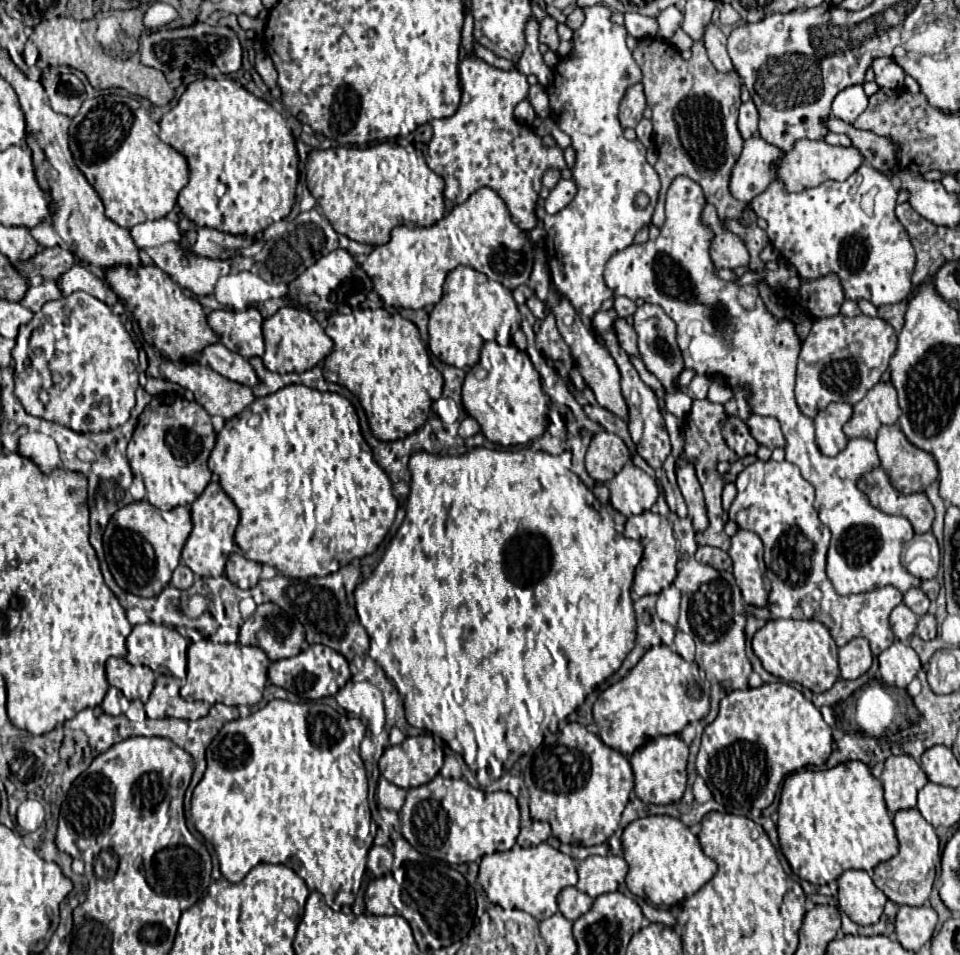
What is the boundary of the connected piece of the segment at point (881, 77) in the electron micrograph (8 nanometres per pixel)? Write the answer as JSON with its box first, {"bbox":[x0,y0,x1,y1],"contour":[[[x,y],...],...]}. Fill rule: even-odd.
{"bbox":[872,57,904,89],"contour":[[[880,57],[880,59],[874,59],[872,63],[872,69],[876,73],[876,83],[880,87],[890,87],[890,89],[898,89],[898,87],[904,87],[904,71],[902,67],[894,61],[894,59],[888,59],[888,57]]]}

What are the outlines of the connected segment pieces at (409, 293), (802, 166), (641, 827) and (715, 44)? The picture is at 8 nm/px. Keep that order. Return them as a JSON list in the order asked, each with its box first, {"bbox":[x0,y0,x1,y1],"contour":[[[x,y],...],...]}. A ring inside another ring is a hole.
[{"bbox":[362,187,534,309],"contour":[[[490,187],[472,193],[468,201],[456,205],[448,217],[432,227],[396,227],[386,245],[374,247],[362,269],[374,279],[374,291],[386,305],[422,309],[442,299],[444,279],[458,265],[470,265],[510,291],[530,279],[534,265],[532,243],[522,229],[518,231],[518,225],[510,219],[510,211],[506,211],[506,203]]]},{"bbox":[778,139,864,191],"contour":[[[802,139],[794,145],[790,153],[786,153],[778,167],[778,179],[784,181],[788,191],[802,191],[808,187],[816,187],[818,183],[824,183],[828,179],[834,181],[846,181],[858,167],[862,165],[864,157],[856,147],[834,147],[826,141],[808,141]]]},{"bbox":[622,815,718,907],"contour":[[[652,815],[632,821],[622,833],[622,847],[630,867],[626,877],[628,889],[658,907],[672,907],[688,899],[718,871],[718,865],[702,851],[698,837],[676,817]]]},{"bbox":[702,23,734,71],"contour":[[[710,23],[710,27],[706,27],[702,43],[706,45],[708,57],[718,71],[732,71],[734,69],[732,61],[728,57],[728,51],[726,51],[726,35],[714,23]]]}]

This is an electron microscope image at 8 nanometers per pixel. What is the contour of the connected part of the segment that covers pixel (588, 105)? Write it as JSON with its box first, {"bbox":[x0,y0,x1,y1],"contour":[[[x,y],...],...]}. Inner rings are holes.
{"bbox":[536,5,660,335],"contour":[[[604,5],[584,7],[584,15],[586,15],[586,19],[584,19],[582,27],[576,29],[576,31],[574,31],[574,37],[572,37],[574,49],[572,49],[572,53],[570,53],[570,59],[568,59],[568,61],[560,61],[560,63],[556,65],[556,69],[554,69],[554,81],[552,81],[552,85],[548,87],[548,97],[550,97],[552,117],[554,117],[556,125],[558,125],[564,133],[568,133],[568,135],[572,137],[572,147],[576,149],[576,165],[574,165],[574,169],[572,169],[572,175],[574,175],[574,181],[576,181],[576,185],[578,185],[578,193],[576,193],[574,201],[572,201],[566,209],[562,209],[560,213],[548,215],[548,213],[544,211],[544,207],[538,205],[538,207],[536,207],[536,215],[538,215],[538,219],[544,223],[544,229],[546,229],[547,233],[545,244],[548,245],[548,251],[556,251],[556,253],[549,257],[549,270],[554,287],[556,287],[556,291],[558,291],[560,295],[564,295],[564,297],[572,303],[572,307],[578,311],[582,323],[590,329],[590,333],[596,335],[594,329],[592,329],[592,317],[600,311],[602,301],[608,299],[608,297],[612,297],[612,291],[606,287],[606,283],[604,283],[604,279],[602,279],[604,265],[606,265],[606,261],[608,261],[616,251],[626,249],[626,247],[634,241],[634,235],[636,235],[636,231],[638,231],[642,225],[650,225],[652,211],[654,211],[654,205],[656,205],[656,197],[658,197],[658,191],[660,191],[660,181],[658,181],[658,173],[654,171],[654,167],[646,161],[646,147],[644,147],[642,143],[638,143],[638,141],[628,141],[628,139],[624,139],[624,137],[622,137],[622,127],[620,127],[620,123],[618,123],[618,107],[620,107],[622,95],[626,95],[626,87],[630,87],[630,85],[642,81],[642,71],[640,71],[640,67],[636,65],[636,61],[634,61],[630,49],[626,47],[626,35],[628,35],[628,33],[626,33],[626,29],[624,29],[622,25],[616,25],[616,23],[610,21],[612,11],[610,11],[608,7],[604,7]],[[638,193],[646,193],[648,199],[650,199],[650,203],[648,203],[644,209],[640,209],[640,207],[634,205],[634,199],[636,199]]]}

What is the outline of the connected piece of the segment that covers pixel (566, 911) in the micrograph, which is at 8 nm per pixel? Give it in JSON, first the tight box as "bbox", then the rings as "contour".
{"bbox":[558,887,594,921],"contour":[[[566,887],[560,895],[558,895],[558,907],[560,913],[568,919],[568,921],[576,921],[578,917],[582,917],[586,911],[590,911],[594,899],[582,891],[578,891],[576,887]]]}

